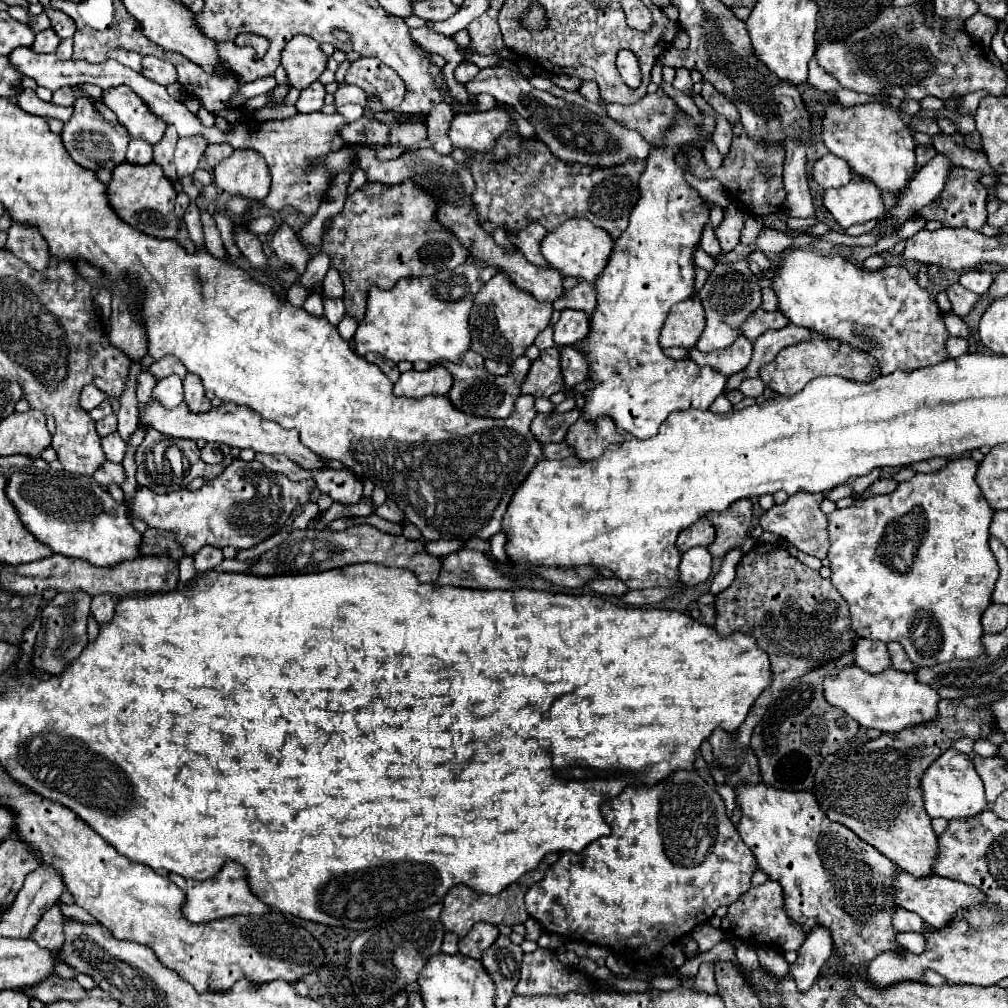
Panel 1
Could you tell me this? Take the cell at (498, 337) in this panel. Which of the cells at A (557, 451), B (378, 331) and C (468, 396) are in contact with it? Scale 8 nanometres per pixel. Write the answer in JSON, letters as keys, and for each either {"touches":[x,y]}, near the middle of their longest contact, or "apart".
{"A":"apart","B":{"touches":[471,308]},"C":{"touches":[477,353]}}

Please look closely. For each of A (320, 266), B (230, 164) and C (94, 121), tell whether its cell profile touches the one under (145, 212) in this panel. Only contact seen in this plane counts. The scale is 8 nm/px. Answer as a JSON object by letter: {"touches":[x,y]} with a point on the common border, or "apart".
{"A":"apart","B":"apart","C":{"touches":[117,164]}}

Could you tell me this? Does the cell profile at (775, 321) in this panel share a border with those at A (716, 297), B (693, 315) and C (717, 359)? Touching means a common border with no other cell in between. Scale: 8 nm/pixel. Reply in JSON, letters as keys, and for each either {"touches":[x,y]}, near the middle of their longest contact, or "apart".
{"A":{"touches":[746,320]},"B":"apart","C":{"touches":[746,337]}}

